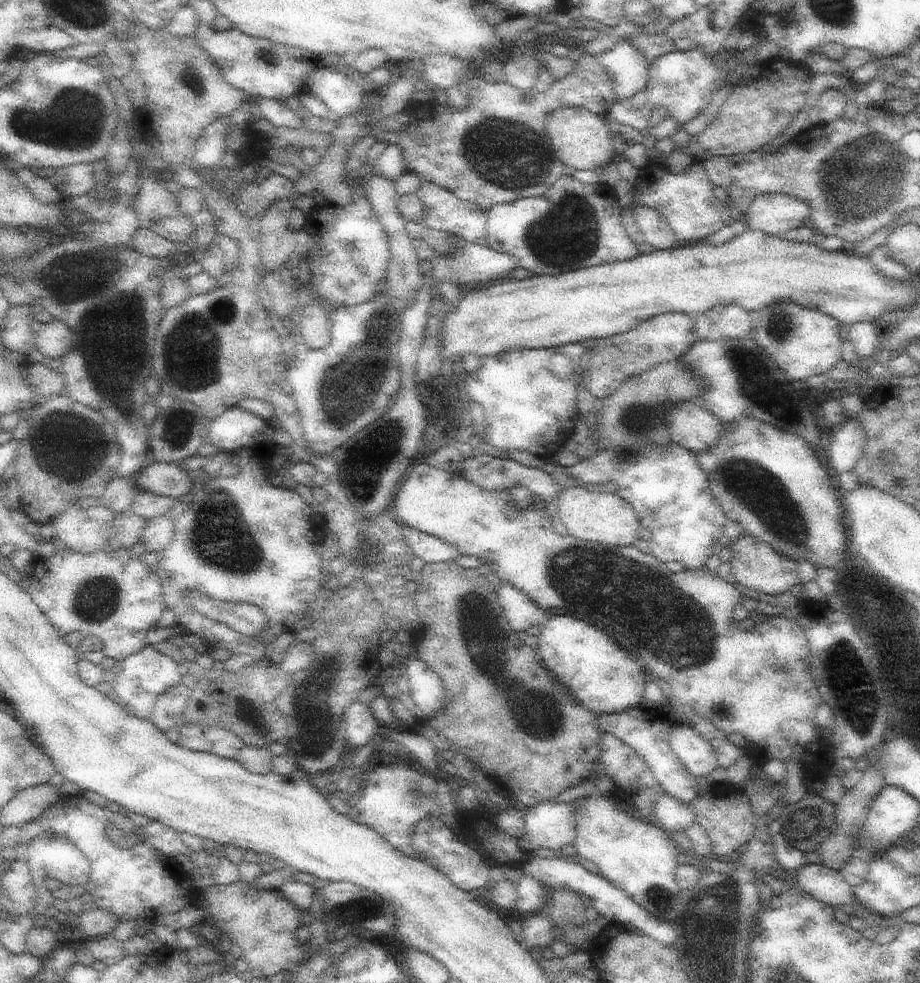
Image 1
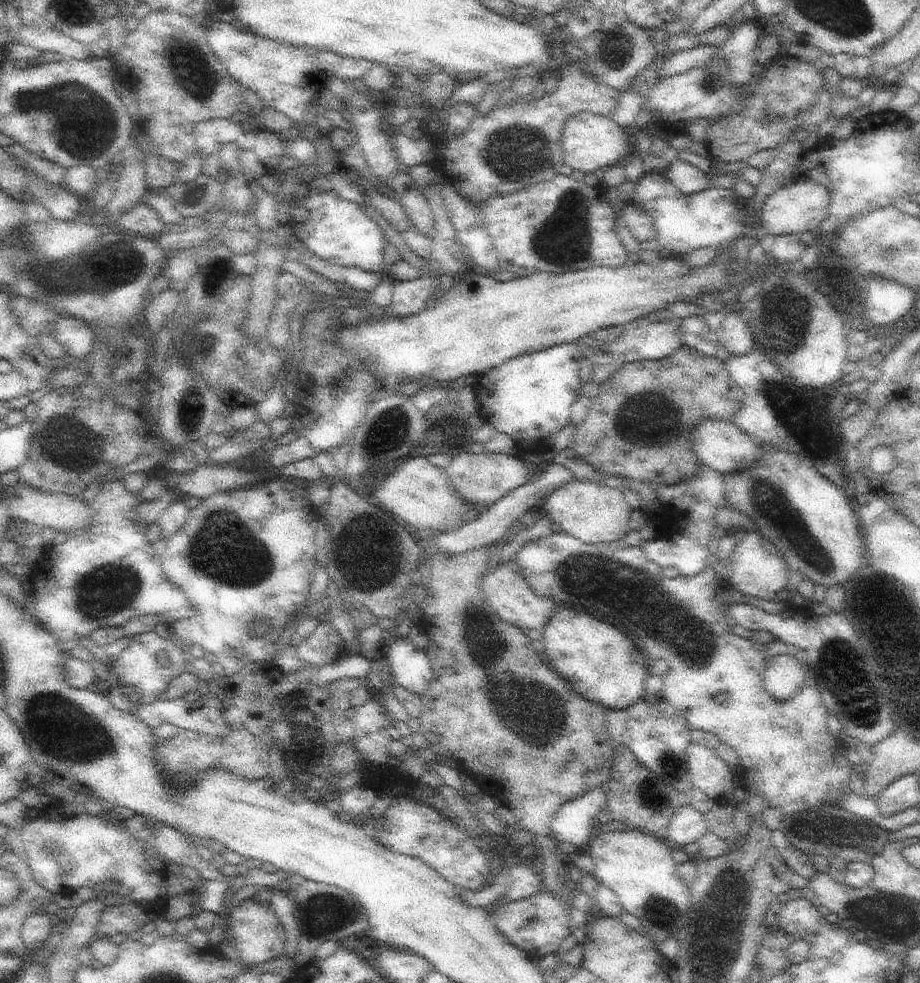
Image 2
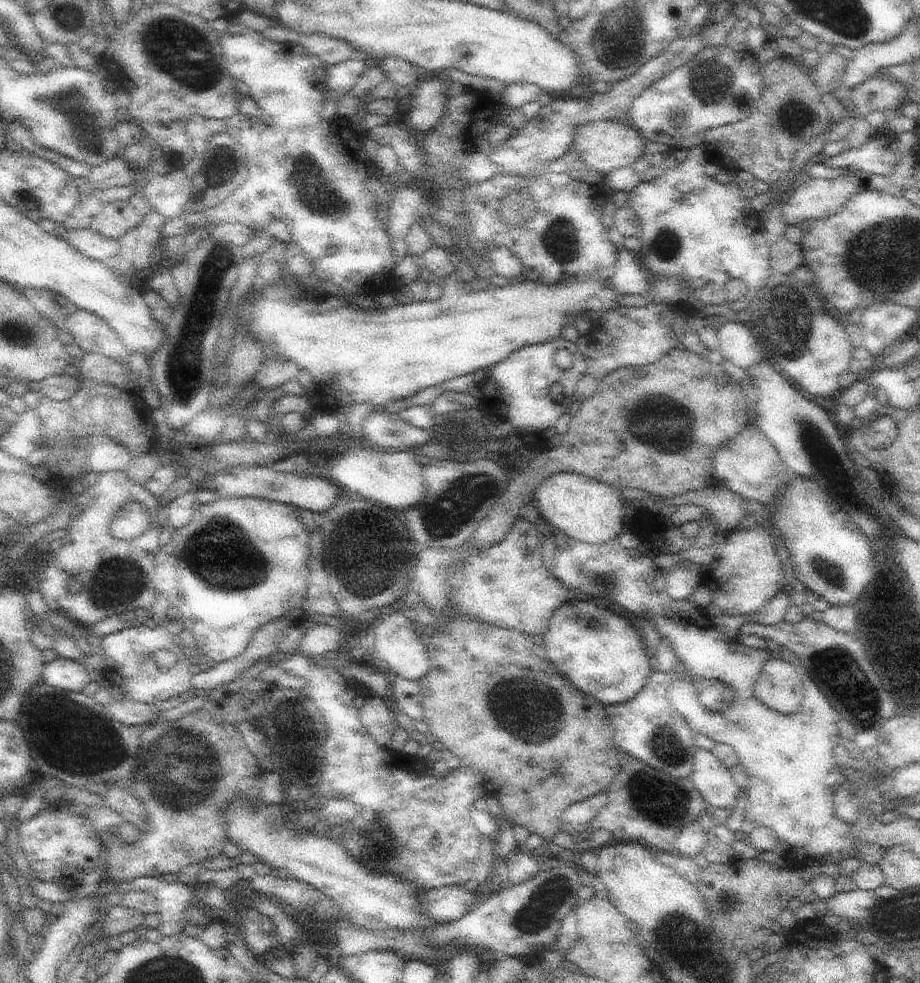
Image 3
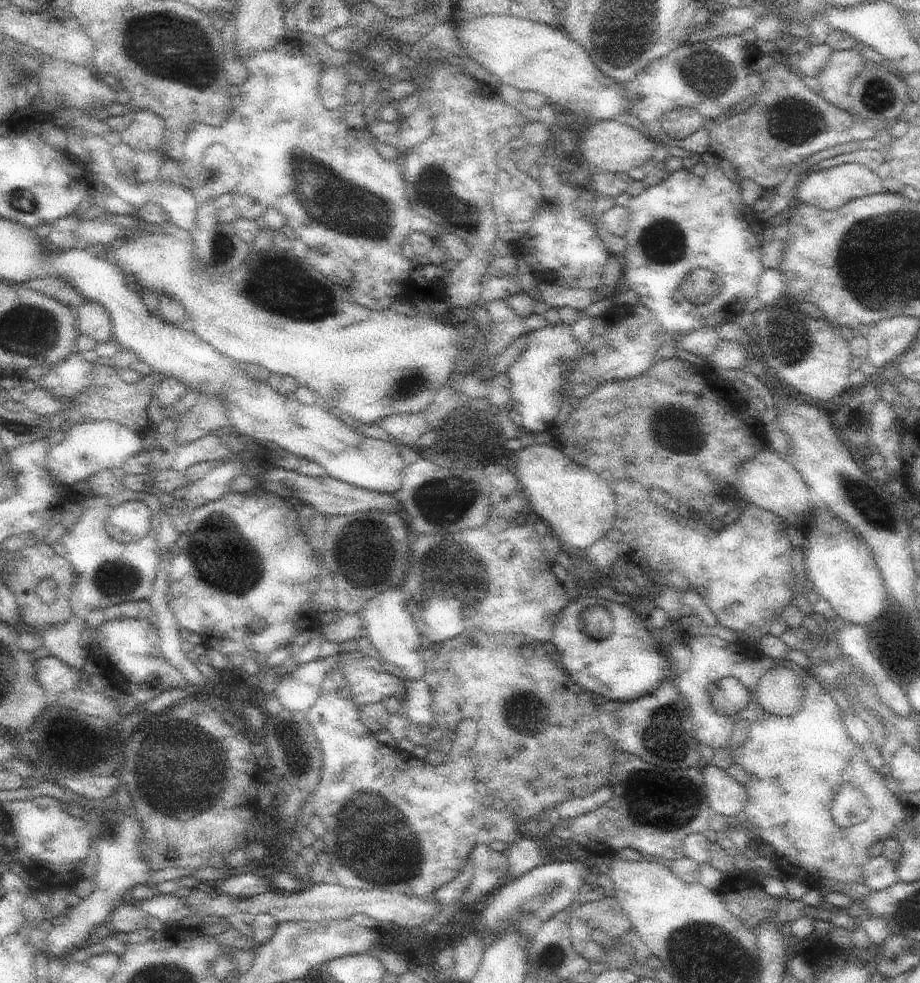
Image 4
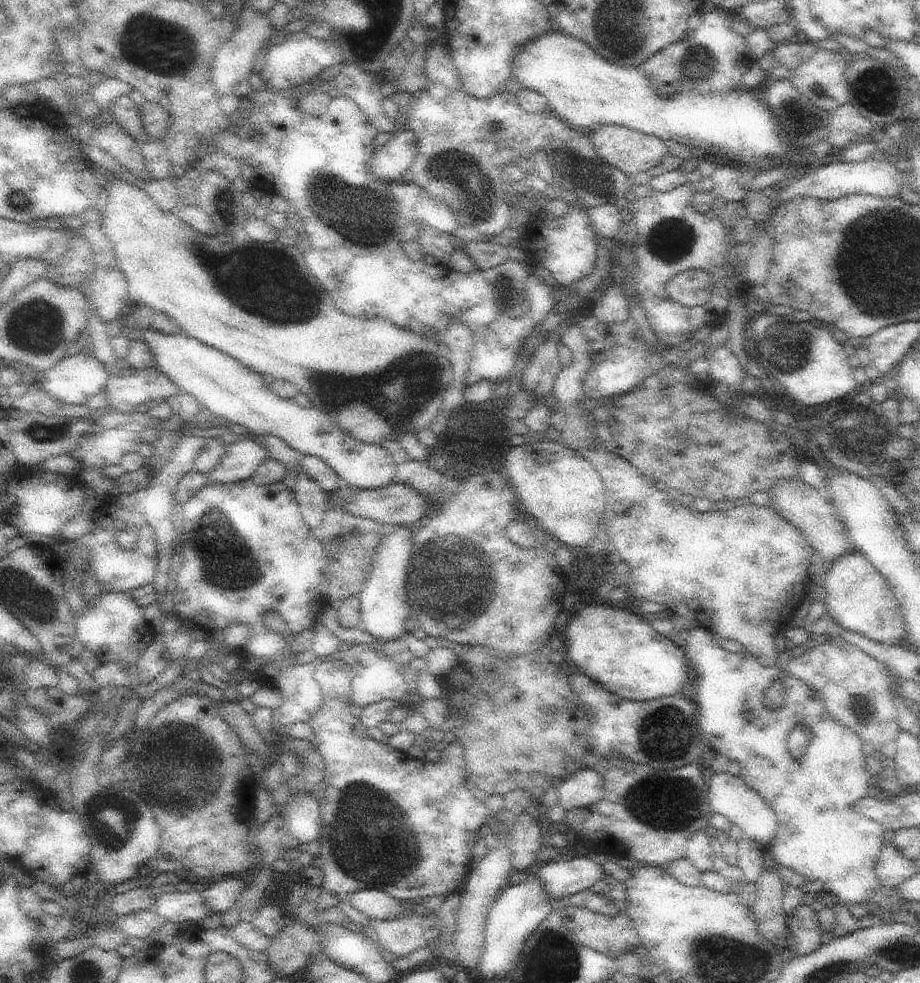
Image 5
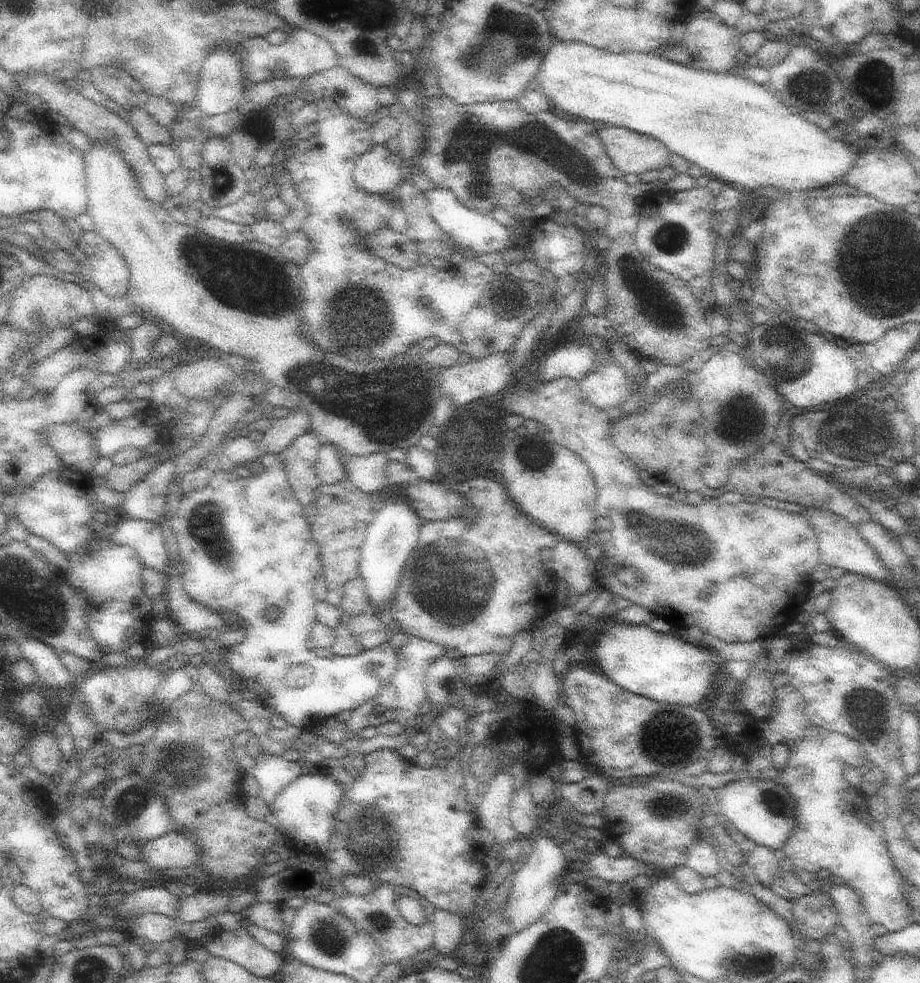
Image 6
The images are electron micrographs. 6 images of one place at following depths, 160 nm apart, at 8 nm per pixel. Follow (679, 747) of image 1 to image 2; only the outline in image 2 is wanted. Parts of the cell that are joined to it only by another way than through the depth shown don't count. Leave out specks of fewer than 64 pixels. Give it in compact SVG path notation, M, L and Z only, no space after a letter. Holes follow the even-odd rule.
M691 742L687 748L687 766L691 774L691 781L695 792L703 793L712 798L712 803L720 797L730 796L735 787L733 782L733 772L718 753L713 748L708 748L706 745Z

